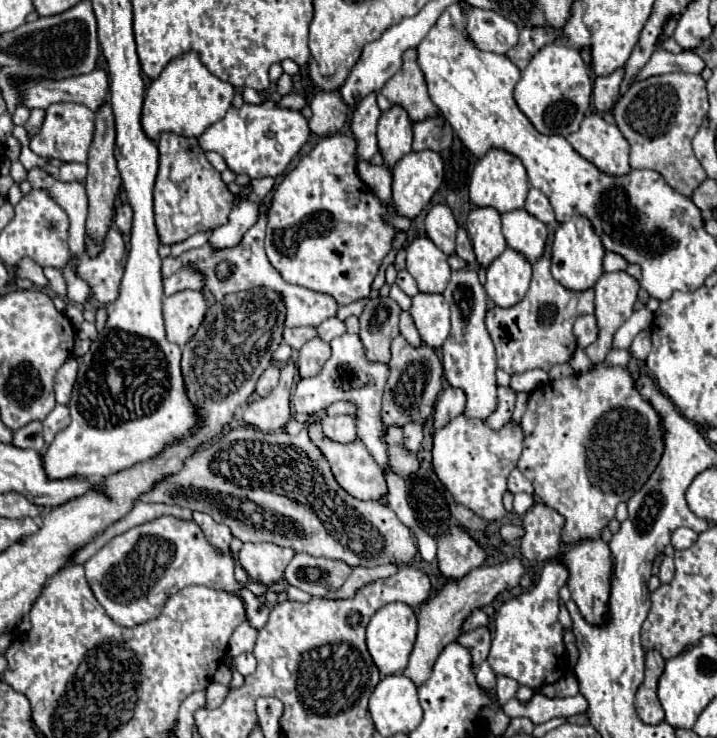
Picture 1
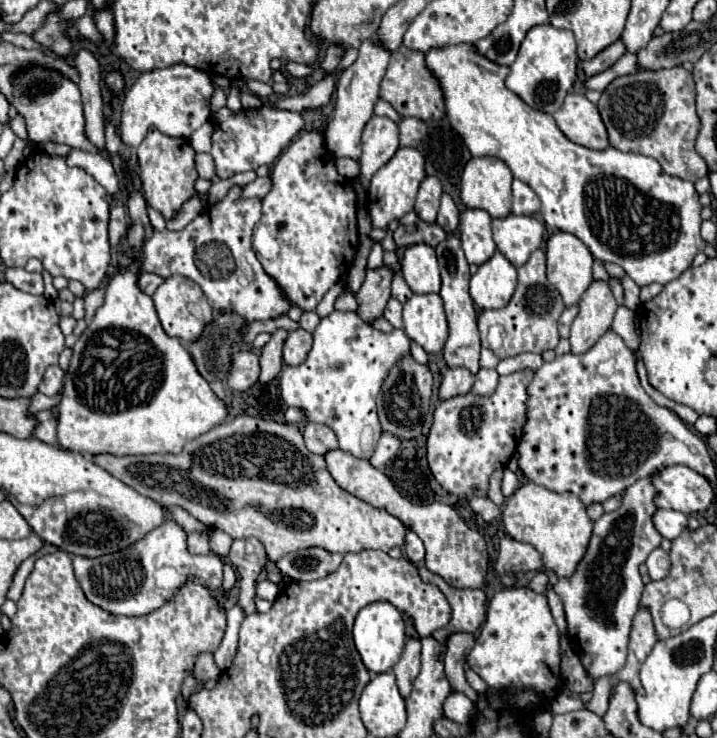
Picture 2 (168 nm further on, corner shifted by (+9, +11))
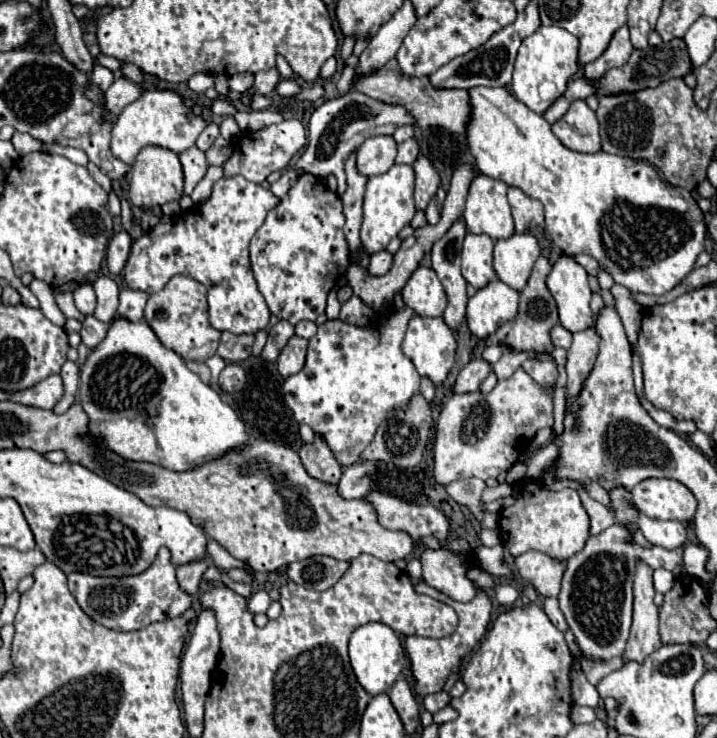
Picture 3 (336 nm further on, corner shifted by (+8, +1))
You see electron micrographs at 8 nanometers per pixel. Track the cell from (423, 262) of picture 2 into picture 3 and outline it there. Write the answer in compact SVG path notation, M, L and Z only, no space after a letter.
M419 266L411 274L405 288L401 290L401 296L403 296L403 302L409 308L413 308L415 314L419 316L437 318L443 314L447 306L447 296L435 270L423 268L423 266Z

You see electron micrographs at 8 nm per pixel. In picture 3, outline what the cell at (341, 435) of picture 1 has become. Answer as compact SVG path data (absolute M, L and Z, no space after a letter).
M315 436L313 444L305 444L299 452L303 468L311 478L337 486L341 478L341 466L327 448L327 442L321 436Z

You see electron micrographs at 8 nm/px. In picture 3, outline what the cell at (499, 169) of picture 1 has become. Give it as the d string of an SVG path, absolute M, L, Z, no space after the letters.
M479 174L469 188L469 196L467 196L467 206L463 212L467 230L471 234L487 234L493 242L497 240L505 240L511 234L515 234L513 228L513 216L511 216L511 206L507 202L507 184L499 182L495 178L489 178L485 174Z

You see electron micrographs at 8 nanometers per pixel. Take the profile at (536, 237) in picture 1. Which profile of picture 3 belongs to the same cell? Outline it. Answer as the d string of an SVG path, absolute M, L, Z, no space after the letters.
M513 234L507 240L497 240L493 252L493 268L497 278L509 288L521 292L539 254L539 242L531 234Z

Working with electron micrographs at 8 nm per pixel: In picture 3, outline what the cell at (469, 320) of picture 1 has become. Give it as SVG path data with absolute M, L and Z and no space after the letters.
M457 220L443 238L439 238L433 244L433 270L437 272L445 294L449 298L449 304L445 308L443 320L451 330L457 330L459 324L465 320L465 306L467 306L467 282L461 276L461 262L459 262L459 250L463 244L463 238L467 234L467 228L461 220Z

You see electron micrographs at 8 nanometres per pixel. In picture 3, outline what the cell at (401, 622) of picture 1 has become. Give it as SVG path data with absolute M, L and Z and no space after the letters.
M369 622L365 626L359 626L351 634L349 660L351 660L351 668L357 676L357 682L363 686L363 690L369 696L377 696L377 694L387 692L393 686L393 682L399 678L399 674L403 670L405 654L403 654L403 646L401 646L399 636L389 626L383 626L379 622Z

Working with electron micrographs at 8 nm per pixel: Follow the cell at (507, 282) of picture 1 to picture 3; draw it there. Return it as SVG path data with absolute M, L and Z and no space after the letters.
M501 280L489 282L467 302L467 326L475 338L485 340L503 322L515 318L519 294Z

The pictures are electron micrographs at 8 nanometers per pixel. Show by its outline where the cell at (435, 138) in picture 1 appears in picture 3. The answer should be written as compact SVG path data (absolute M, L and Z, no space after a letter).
M415 138L399 144L399 152L397 152L397 158L395 158L395 164L413 164L415 158L419 154L419 144Z

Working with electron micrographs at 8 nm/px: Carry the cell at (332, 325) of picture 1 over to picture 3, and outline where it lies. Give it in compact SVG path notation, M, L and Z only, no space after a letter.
M303 320L303 322L299 322L299 324L295 326L295 334L301 336L301 338L311 338L311 336L315 336L315 330L317 330L315 322L309 322L309 320Z

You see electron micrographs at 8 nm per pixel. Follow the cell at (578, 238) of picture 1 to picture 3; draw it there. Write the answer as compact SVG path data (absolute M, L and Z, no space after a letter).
M561 256L547 276L547 286L559 308L559 324L565 330L581 332L593 326L595 318L589 308L591 288L583 266L569 256Z

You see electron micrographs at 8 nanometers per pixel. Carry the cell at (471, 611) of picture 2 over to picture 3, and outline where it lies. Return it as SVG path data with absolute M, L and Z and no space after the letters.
M423 580L415 582L415 592L417 594L427 594L429 596L429 590L431 590L431 596L435 600L441 600L441 602L449 604L451 608L455 608L455 612L459 616L459 626L449 638L439 638L439 640L435 640L435 638L417 638L417 636L407 636L405 638L405 650L407 650L409 660L411 660L411 672L413 672L413 678L415 678L415 694L417 696L427 696L427 694L435 694L435 692L443 690L447 678L463 668L463 660L481 642L481 638L487 632L489 620L491 620L491 600L487 598L487 594L483 590L477 592L477 596L471 602L463 604L463 602L457 602L457 600L449 598L447 594L427 586Z

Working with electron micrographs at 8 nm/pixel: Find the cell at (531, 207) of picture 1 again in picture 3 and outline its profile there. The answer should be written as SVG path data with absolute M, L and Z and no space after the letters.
M509 188L509 204L515 218L515 230L519 234L543 224L543 204L527 196L521 188Z

